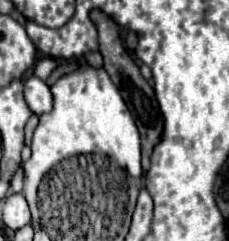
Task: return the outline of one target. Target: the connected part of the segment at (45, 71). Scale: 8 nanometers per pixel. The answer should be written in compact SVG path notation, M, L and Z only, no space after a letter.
M52 57L40 59L34 66L33 74L41 79L47 79L58 66L58 61Z

